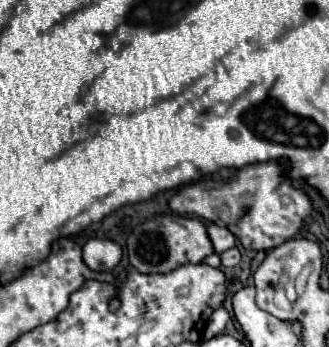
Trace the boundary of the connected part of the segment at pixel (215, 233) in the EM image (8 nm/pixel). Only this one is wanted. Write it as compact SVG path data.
M209 223L207 233L209 233L209 239L213 243L215 253L223 253L223 251L235 247L235 237L231 235L231 231L227 231L227 227L219 227L215 223Z

